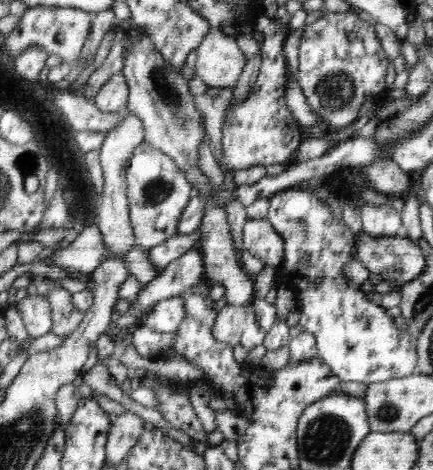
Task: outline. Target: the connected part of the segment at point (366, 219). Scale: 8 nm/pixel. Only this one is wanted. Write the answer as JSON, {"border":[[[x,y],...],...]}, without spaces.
{"border":[[[362,203],[359,218],[362,231],[369,236],[387,238],[403,234],[402,213],[397,213],[390,205],[374,206]]]}

